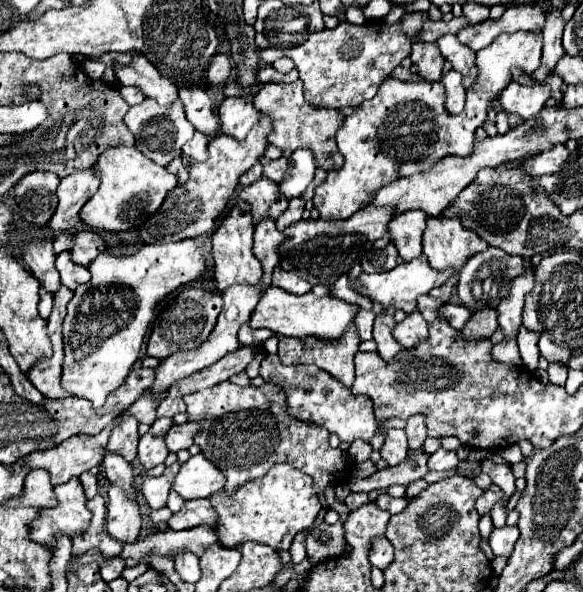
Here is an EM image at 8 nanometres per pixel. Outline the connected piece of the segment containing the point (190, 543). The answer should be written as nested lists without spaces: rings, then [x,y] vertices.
[[[202,525],[196,529],[188,529],[188,531],[158,531],[158,533],[150,533],[144,539],[138,539],[134,543],[126,543],[120,557],[122,559],[136,559],[142,561],[144,557],[152,557],[152,555],[162,555],[162,557],[176,557],[182,551],[190,551],[196,557],[200,557],[208,545],[218,543],[216,531]]]

